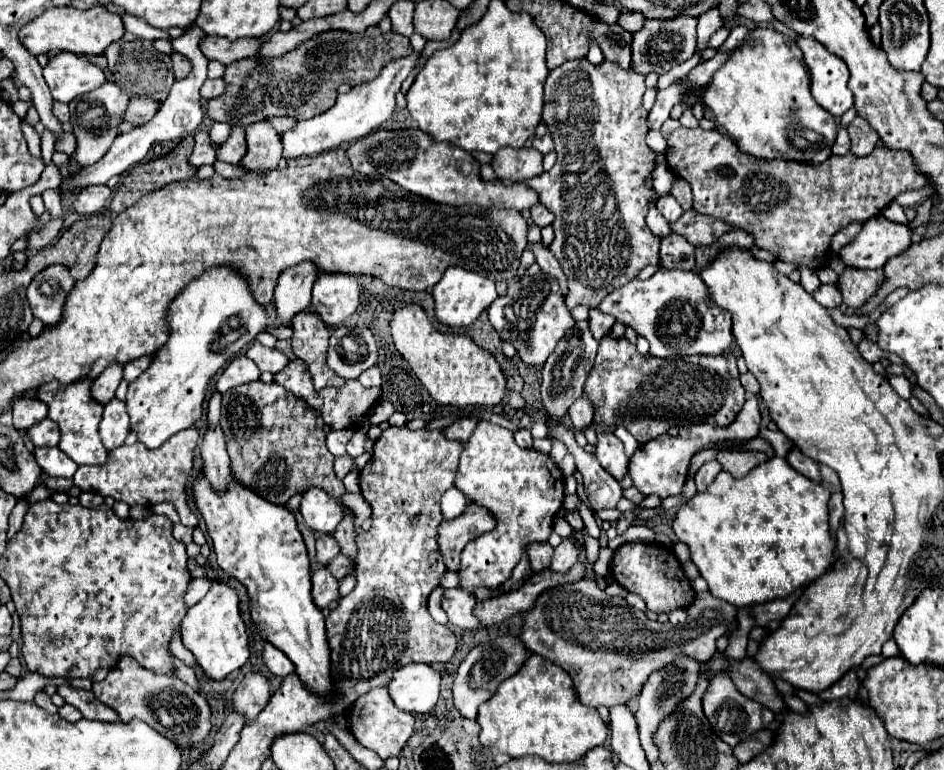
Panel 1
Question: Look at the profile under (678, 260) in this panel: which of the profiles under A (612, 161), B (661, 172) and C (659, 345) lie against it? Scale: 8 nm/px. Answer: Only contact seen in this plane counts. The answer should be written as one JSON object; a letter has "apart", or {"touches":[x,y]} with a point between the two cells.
{"A":{"touches":[659,252]},"B":"apart","C":{"touches":[675,269]}}

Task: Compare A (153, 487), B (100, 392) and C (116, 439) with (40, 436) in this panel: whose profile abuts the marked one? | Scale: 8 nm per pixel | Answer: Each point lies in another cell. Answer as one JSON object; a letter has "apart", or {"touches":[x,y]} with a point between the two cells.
{"A":"apart","B":"apart","C":"apart"}

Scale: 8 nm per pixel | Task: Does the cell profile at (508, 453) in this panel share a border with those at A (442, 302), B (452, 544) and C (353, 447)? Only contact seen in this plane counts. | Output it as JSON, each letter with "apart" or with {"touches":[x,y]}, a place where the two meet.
{"A":"apart","B":{"touches":[481,534]},"C":"apart"}

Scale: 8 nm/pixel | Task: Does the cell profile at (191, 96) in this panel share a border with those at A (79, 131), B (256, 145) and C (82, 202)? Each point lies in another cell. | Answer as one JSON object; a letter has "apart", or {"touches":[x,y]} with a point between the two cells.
{"A":{"touches":[99,158]},"B":"apart","C":{"touches":[99,184]}}

